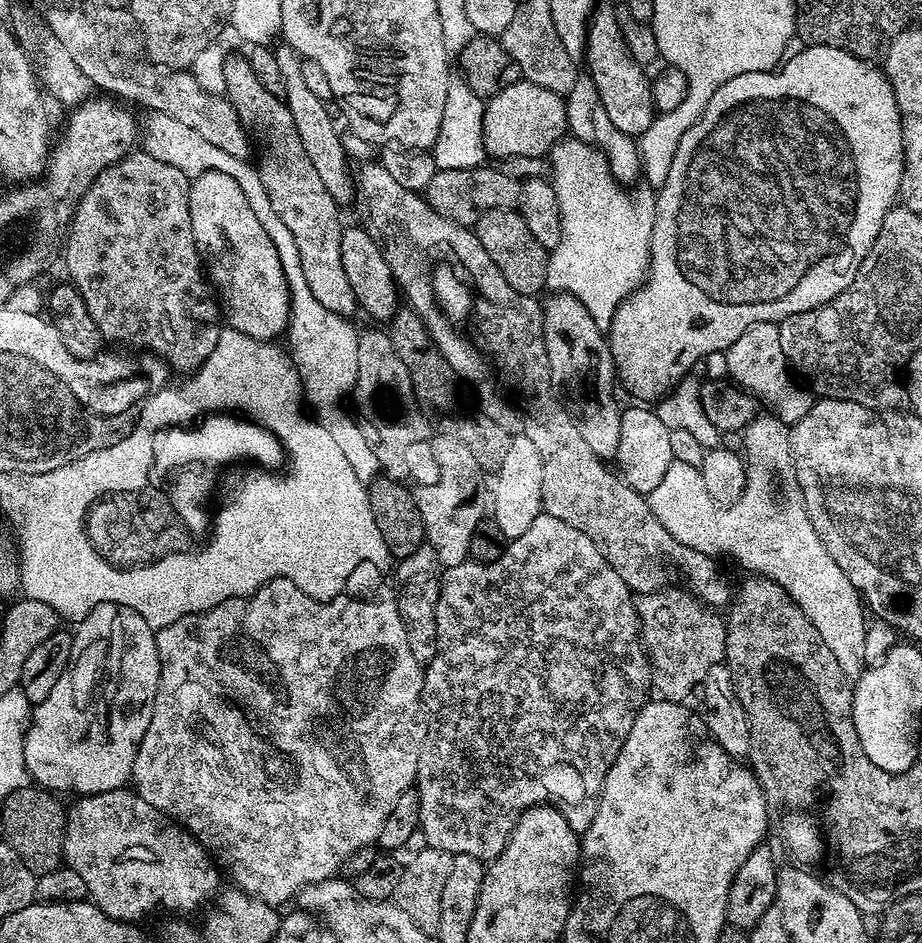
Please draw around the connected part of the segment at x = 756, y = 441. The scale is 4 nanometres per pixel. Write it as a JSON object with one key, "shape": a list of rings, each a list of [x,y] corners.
{"shape":[[[757,414],[742,430],[743,451],[750,463],[747,465],[748,481],[744,493],[729,508],[707,506],[702,486],[702,474],[695,463],[687,464],[680,458],[672,464],[654,490],[646,493],[646,499],[654,518],[662,522],[666,534],[690,550],[698,550],[713,558],[719,552],[729,552],[749,573],[769,576],[778,586],[790,594],[790,598],[814,622],[822,642],[834,654],[842,674],[855,678],[864,671],[864,647],[868,644],[868,628],[864,625],[866,608],[857,588],[842,574],[842,566],[830,558],[810,514],[804,509],[804,499],[795,475],[787,474],[780,480],[780,493],[776,496],[776,484],[768,468],[788,472],[789,425],[773,414]]]}

